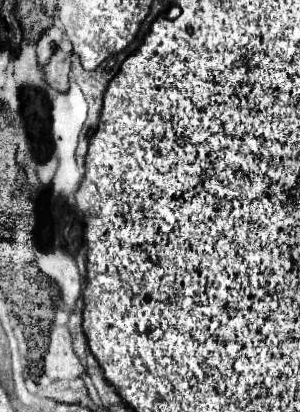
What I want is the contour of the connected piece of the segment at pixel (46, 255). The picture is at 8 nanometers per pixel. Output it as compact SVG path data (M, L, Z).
M58 248L42 250L38 256L38 268L58 282L66 310L72 312L74 302L80 298L82 292L82 278L78 274L74 258Z

